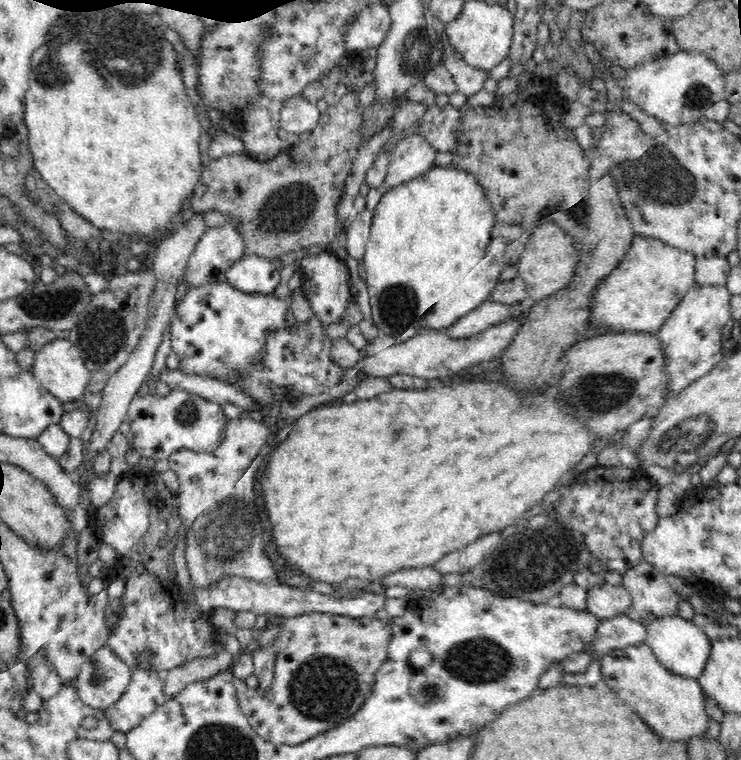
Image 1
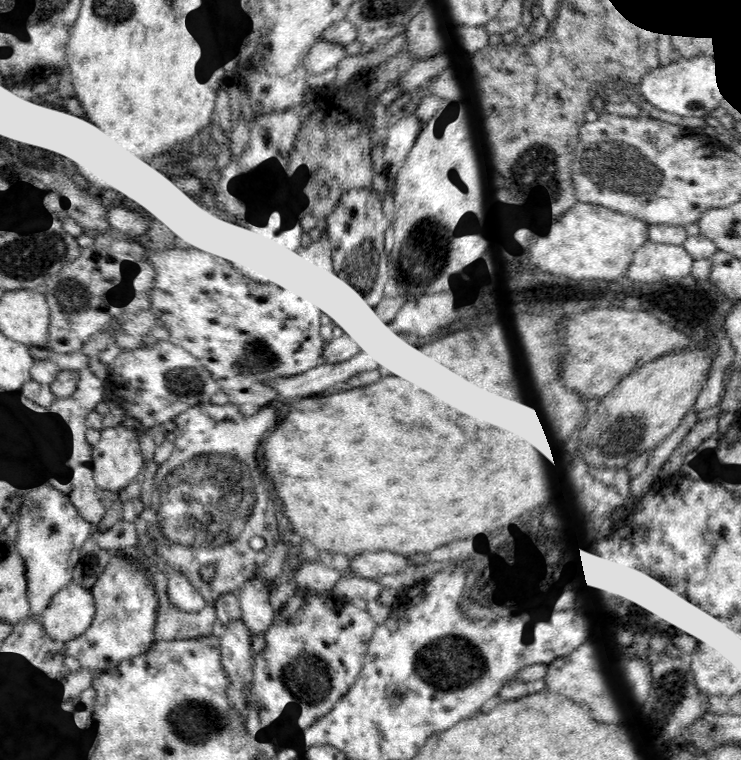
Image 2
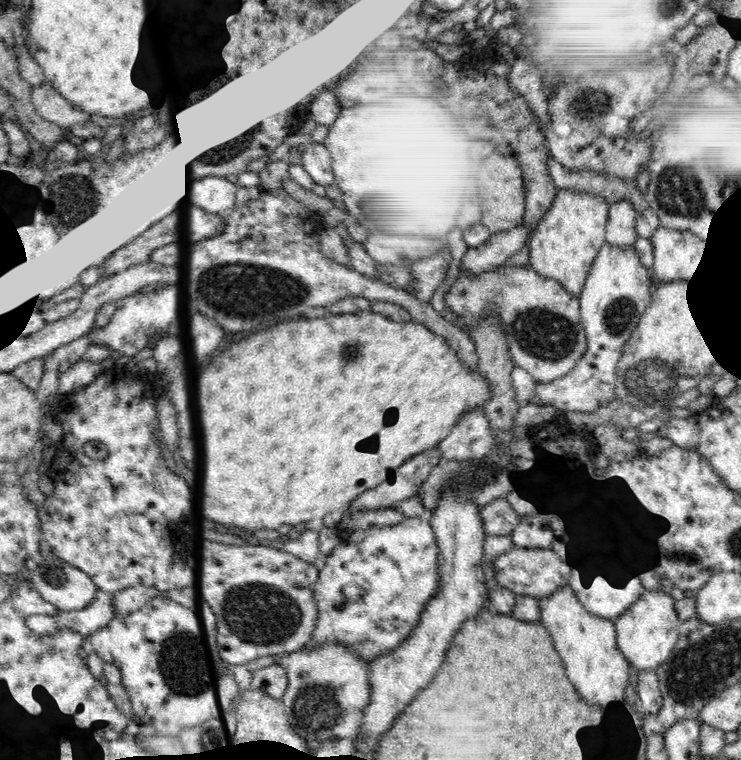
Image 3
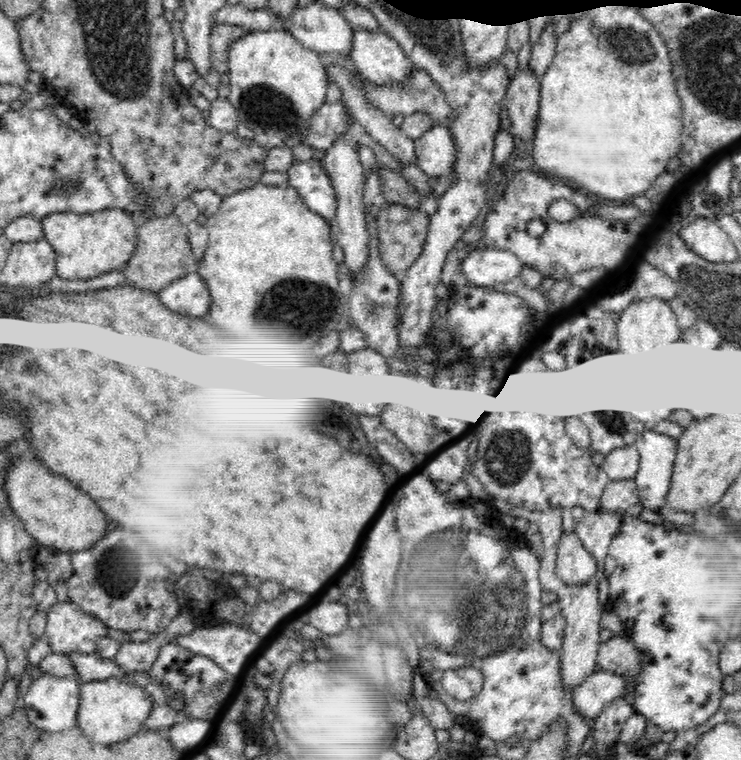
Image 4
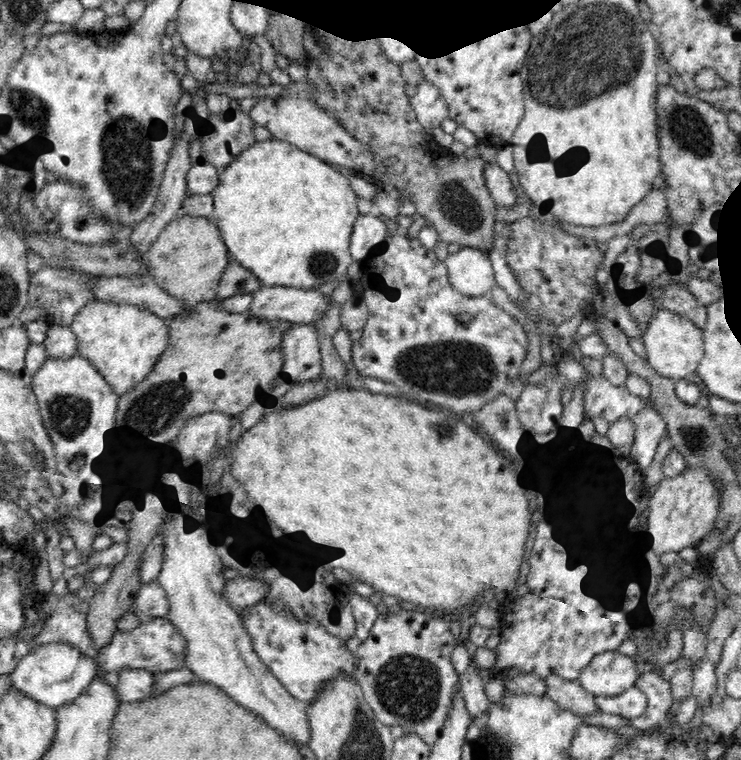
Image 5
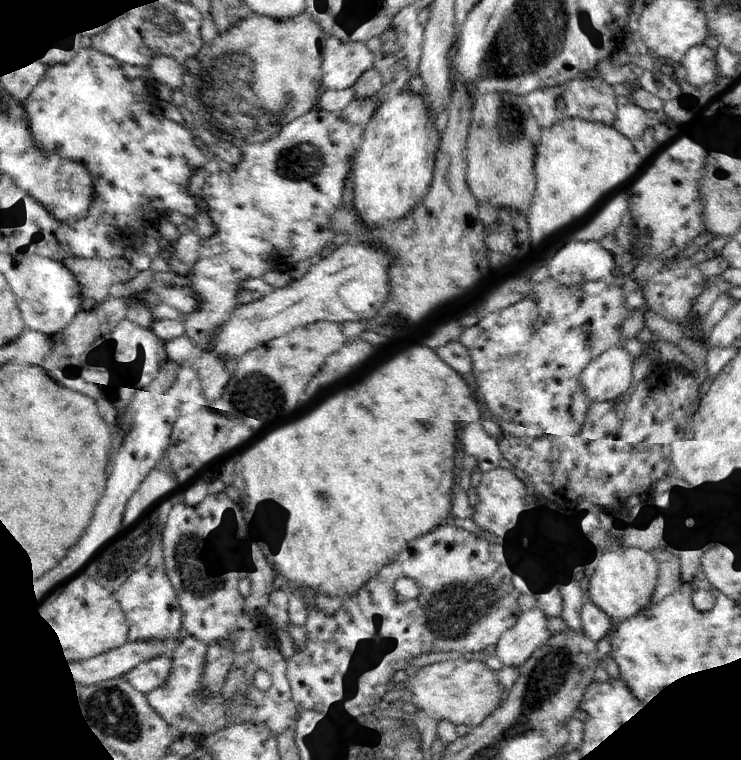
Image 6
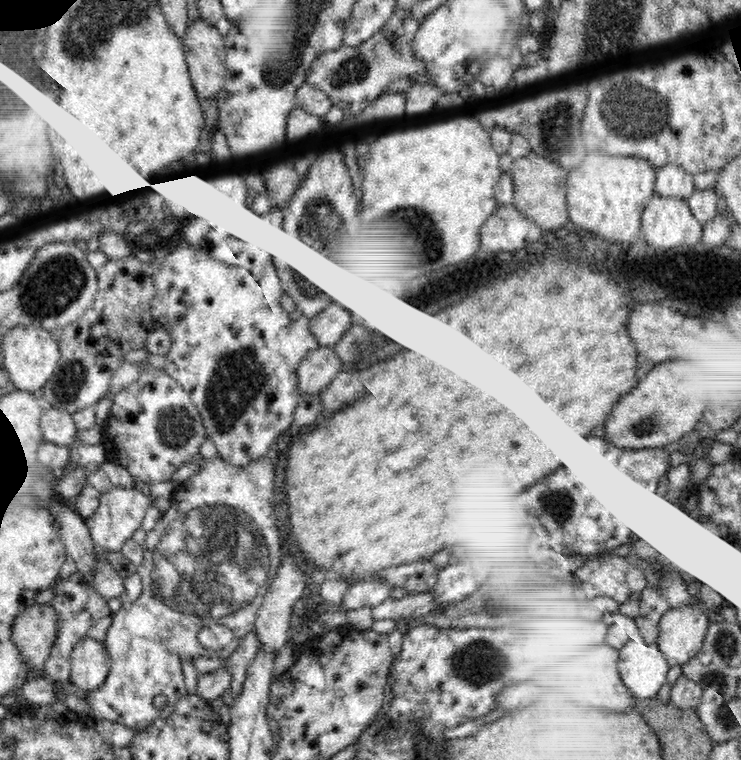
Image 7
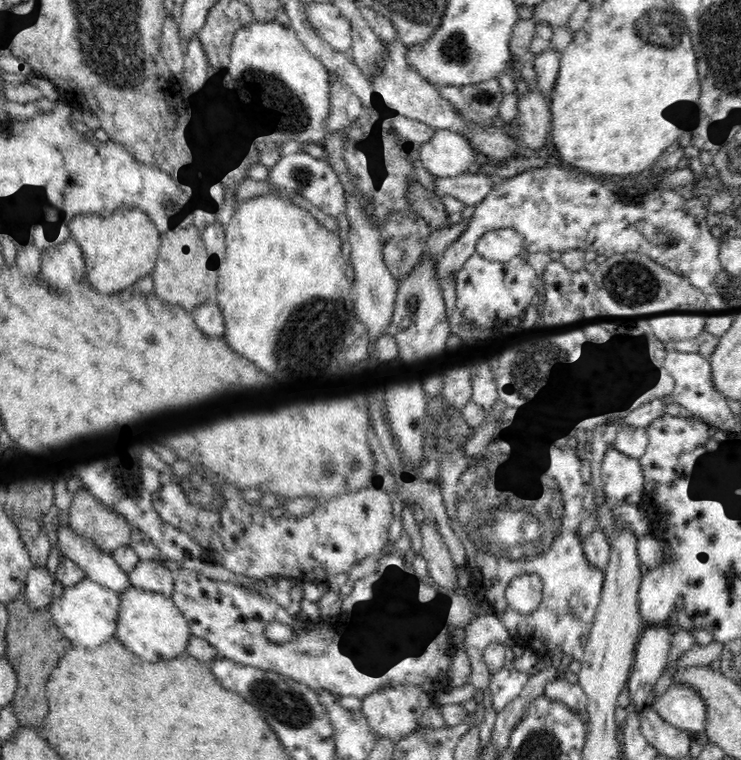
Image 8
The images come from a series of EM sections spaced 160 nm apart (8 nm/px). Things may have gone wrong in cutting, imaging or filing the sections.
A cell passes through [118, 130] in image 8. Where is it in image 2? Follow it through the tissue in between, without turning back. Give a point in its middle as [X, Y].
[521, 108]

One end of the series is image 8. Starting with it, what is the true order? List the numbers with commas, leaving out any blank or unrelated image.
8, 4, 7, 2, 1, 3, 5, 6

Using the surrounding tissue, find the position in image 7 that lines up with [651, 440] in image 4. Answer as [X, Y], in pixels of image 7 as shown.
[28, 408]

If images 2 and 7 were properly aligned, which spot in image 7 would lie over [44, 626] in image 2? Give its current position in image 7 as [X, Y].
[66, 686]

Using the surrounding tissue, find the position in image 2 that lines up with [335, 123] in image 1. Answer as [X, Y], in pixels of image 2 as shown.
[367, 46]

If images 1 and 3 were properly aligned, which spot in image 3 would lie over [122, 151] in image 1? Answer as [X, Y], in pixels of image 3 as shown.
[119, 33]

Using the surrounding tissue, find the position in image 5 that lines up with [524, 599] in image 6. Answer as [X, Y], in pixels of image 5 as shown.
[635, 435]

